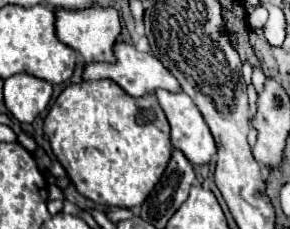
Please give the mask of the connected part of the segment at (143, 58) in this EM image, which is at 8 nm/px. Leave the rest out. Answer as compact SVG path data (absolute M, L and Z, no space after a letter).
M117 43L115 45L115 57L117 63L93 63L93 65L85 65L83 71L83 79L113 79L119 87L123 87L129 95L133 97L143 97L147 93L155 93L157 89L167 89L171 93L181 91L179 81L169 73L169 69L151 53L139 53L133 45L125 45L125 43Z

